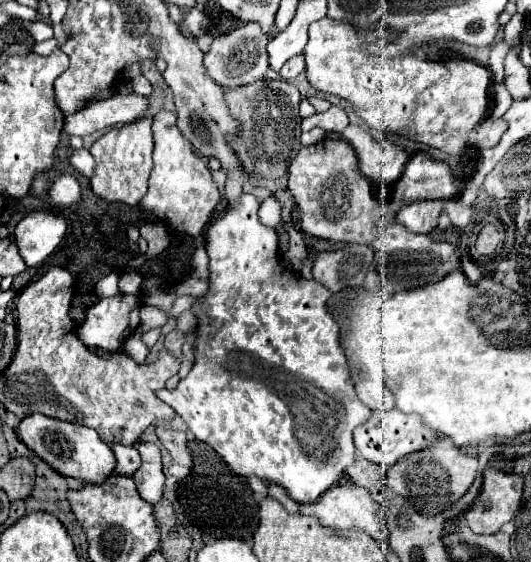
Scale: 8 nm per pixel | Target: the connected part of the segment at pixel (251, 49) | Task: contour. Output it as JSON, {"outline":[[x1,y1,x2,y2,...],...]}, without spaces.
{"outline":[[245,22,241,28,235,28,227,34,215,36,211,50,205,54,205,68,207,74,219,84,219,86,243,86,253,84,255,80,265,78,267,66,267,34,261,34,257,22]]}

